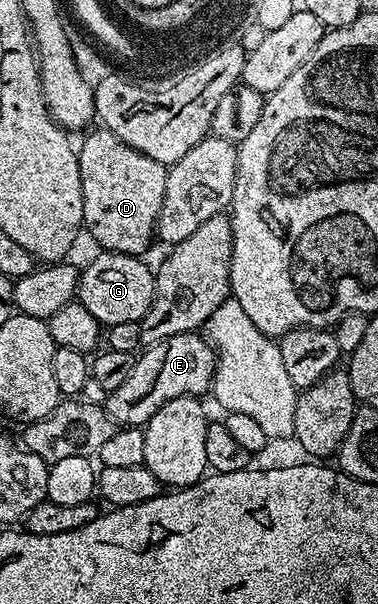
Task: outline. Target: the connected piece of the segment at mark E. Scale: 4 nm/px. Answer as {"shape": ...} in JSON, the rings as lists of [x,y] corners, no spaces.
{"shape":[[[198,331],[182,332],[179,336],[170,336],[159,344],[152,344],[147,352],[136,359],[133,370],[121,386],[106,393],[102,401],[107,417],[116,426],[138,428],[149,422],[159,407],[173,398],[182,396],[202,397],[211,386],[215,377],[215,349]]]}

